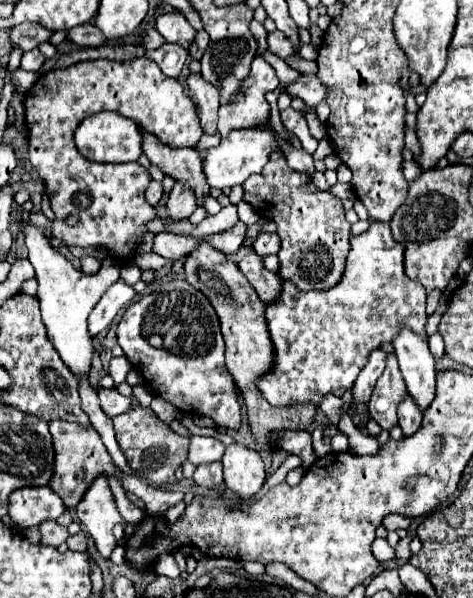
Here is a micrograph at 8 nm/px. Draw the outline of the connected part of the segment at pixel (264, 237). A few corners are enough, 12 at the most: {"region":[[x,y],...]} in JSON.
{"region":[[261,233],[253,243],[257,255],[275,255],[281,247],[277,233]]}

